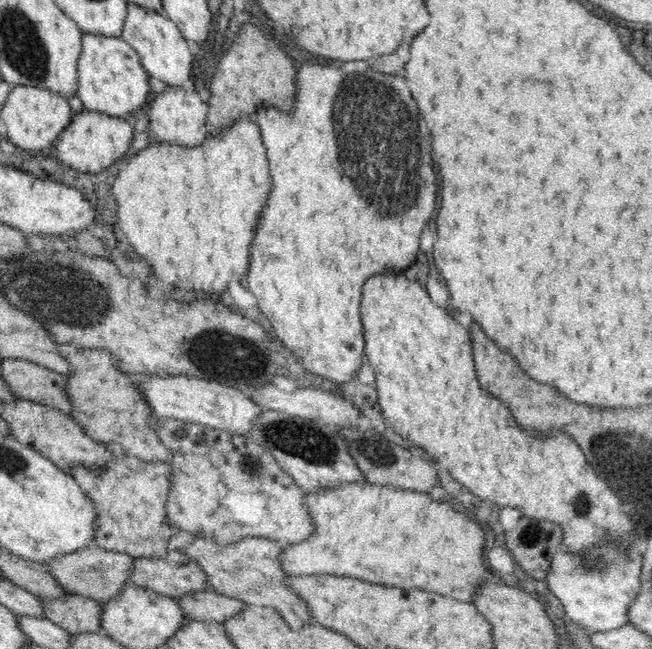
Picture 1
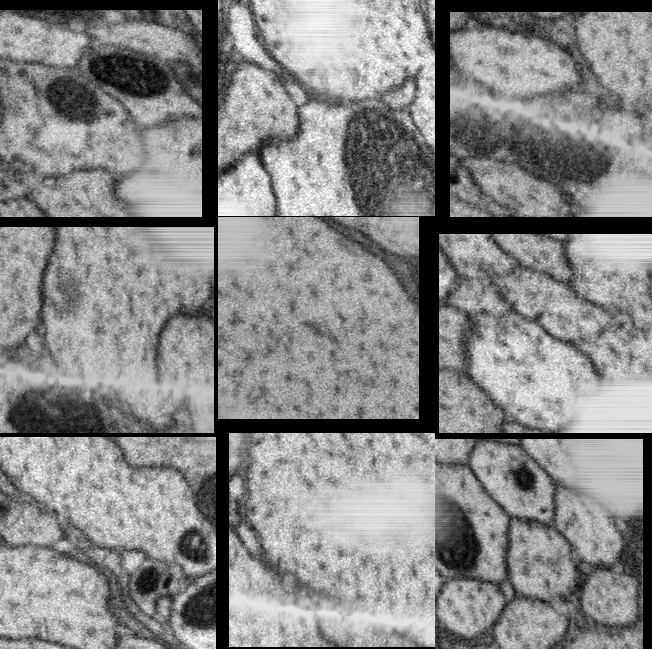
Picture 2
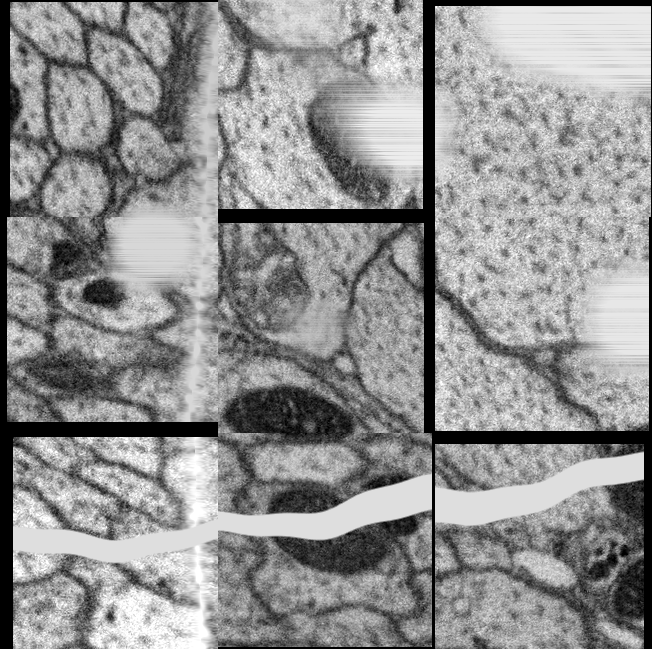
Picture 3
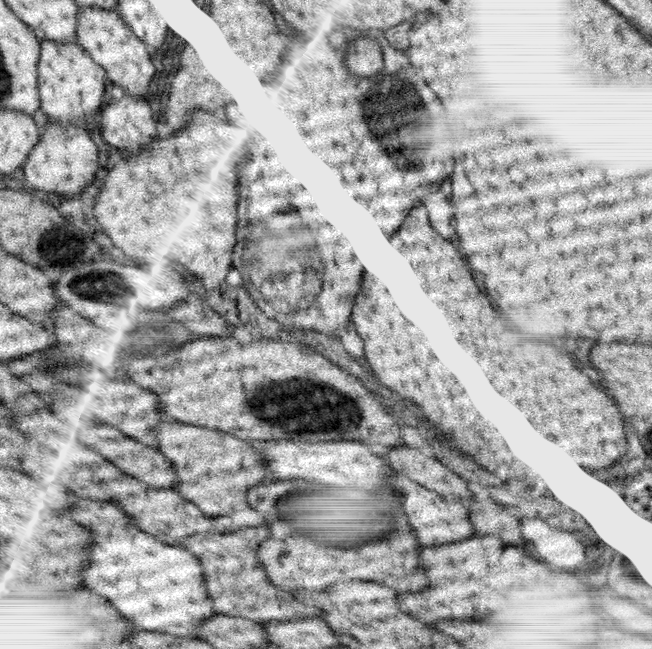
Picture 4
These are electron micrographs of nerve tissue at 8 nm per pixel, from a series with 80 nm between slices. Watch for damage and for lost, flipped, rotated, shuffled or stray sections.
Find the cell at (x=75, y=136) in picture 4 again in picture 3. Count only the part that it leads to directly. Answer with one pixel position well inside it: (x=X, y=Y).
(x=78, y=190)

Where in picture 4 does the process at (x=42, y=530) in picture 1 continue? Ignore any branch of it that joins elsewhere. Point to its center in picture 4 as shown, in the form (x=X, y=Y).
(x=161, y=588)

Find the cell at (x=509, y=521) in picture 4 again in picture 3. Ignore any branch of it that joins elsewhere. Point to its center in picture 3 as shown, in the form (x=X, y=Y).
(x=475, y=551)

